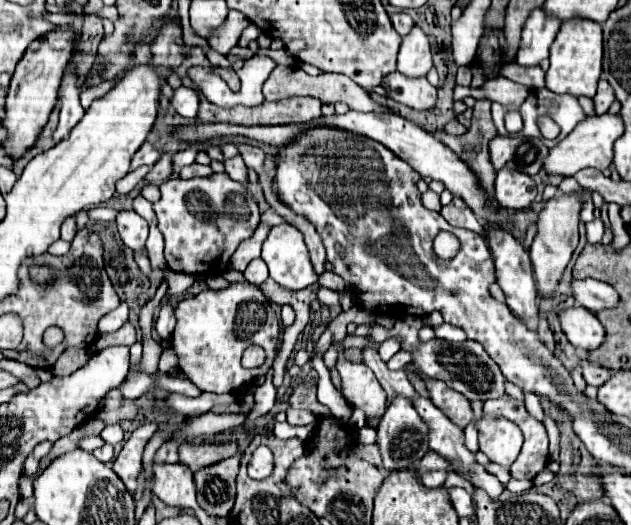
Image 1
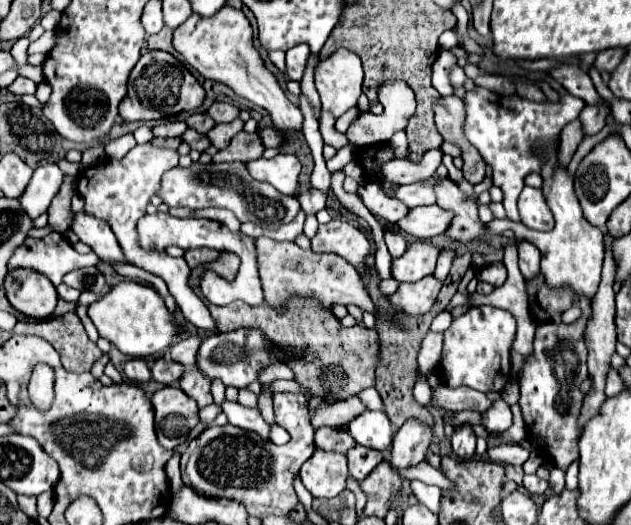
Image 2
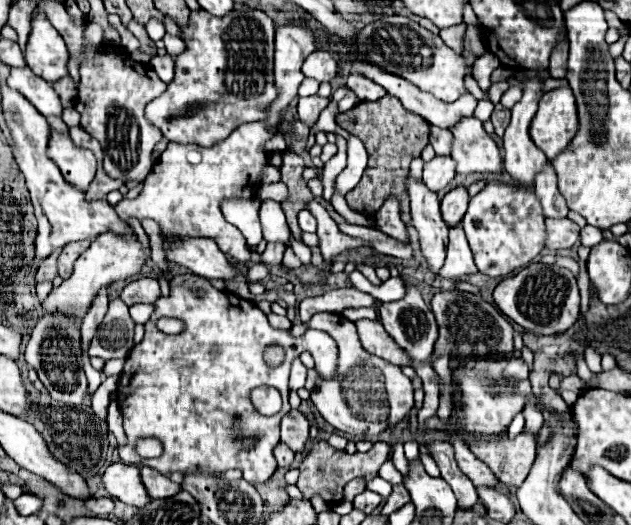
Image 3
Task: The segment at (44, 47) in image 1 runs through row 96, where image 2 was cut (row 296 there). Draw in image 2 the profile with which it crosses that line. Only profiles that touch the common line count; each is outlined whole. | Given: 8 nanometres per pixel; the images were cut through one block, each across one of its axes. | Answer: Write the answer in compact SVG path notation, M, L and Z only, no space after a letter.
M30 268L8 270L4 290L8 302L18 312L36 320L52 316L58 302L58 294L52 282L44 274L32 272Z

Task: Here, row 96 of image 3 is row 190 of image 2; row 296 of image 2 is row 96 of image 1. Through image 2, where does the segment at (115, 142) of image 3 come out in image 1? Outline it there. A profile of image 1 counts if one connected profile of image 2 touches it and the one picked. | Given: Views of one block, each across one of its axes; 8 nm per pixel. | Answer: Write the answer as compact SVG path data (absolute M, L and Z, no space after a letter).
M186 86L176 88L170 104L176 110L176 114L180 114L184 118L196 118L198 116L200 100L198 100L198 92L194 88L186 88Z

